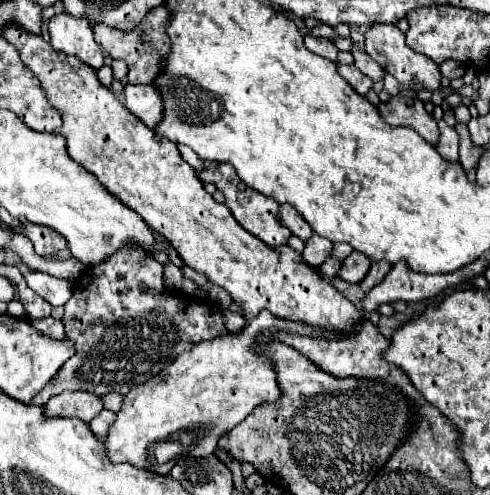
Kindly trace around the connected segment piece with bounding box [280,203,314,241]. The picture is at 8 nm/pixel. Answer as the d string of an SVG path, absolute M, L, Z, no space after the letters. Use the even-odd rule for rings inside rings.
M284 203L284 205L280 205L280 221L296 235L296 237L300 237L302 241L308 241L310 237L312 237L312 229L310 229L310 225L302 219L302 215L290 205L290 203Z

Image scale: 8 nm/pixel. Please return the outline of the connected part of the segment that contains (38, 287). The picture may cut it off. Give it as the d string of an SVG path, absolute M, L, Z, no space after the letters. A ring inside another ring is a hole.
M28 271L24 279L28 287L42 299L46 299L52 307L64 305L72 297L72 285L66 279L58 279L40 271Z

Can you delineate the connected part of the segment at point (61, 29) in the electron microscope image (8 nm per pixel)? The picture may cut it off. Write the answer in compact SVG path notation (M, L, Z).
M68 13L56 15L48 21L50 45L56 51L68 53L98 71L104 65L102 47L94 41L90 23L84 17L70 17Z

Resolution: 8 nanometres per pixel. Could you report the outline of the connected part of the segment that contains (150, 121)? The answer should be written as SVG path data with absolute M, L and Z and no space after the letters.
M126 85L124 87L124 105L130 113L134 113L144 125L154 129L158 121L162 119L162 101L158 97L158 91L154 91L152 85Z

